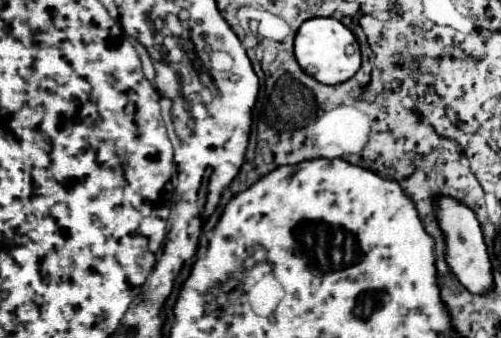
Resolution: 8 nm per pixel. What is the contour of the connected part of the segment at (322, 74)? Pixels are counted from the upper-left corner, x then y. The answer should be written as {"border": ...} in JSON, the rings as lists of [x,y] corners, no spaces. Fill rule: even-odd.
{"border":[[[335,18],[305,20],[295,36],[295,58],[299,66],[321,84],[341,84],[355,76],[361,66],[361,52],[353,32]]]}

